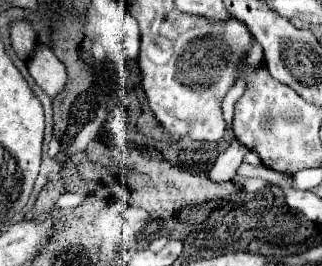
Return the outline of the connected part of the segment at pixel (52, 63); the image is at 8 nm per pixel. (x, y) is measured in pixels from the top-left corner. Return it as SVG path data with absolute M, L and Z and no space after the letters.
M46 45L36 47L34 55L28 61L28 71L36 85L40 85L40 89L50 99L54 99L66 87L66 71Z

